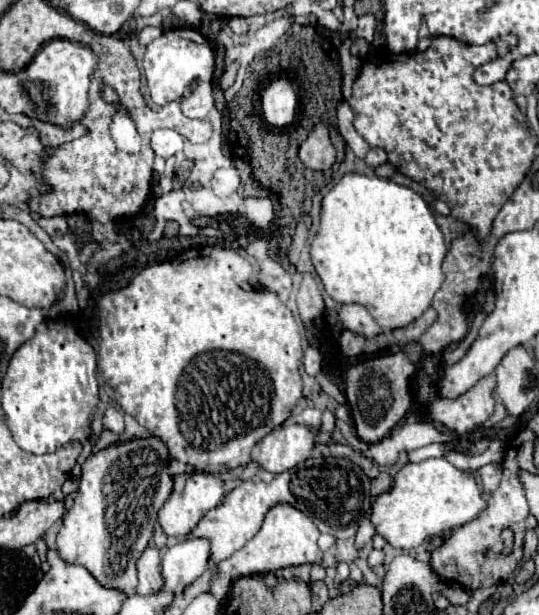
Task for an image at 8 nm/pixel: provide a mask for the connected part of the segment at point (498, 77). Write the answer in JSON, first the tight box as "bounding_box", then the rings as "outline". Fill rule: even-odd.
{"bounding_box":[474,61,506,85],"outline":[[[494,61],[494,69],[480,69],[480,73],[474,73],[474,81],[478,85],[492,85],[504,79],[506,79],[506,73],[502,73],[500,61]]]}

